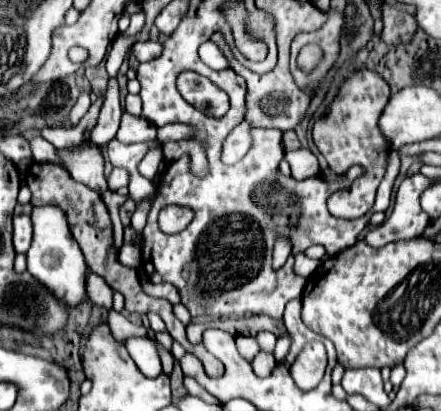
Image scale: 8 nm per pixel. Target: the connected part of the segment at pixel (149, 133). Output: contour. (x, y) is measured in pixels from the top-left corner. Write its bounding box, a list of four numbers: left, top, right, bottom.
[116,111,156,143]

